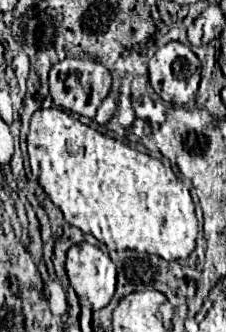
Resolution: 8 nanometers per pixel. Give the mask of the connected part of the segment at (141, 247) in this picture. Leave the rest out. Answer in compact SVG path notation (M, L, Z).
M49 108L49 110L37 110L31 118L31 128L27 134L27 151L29 155L30 168L40 168L39 184L43 186L45 194L51 198L51 202L55 206L61 208L65 220L71 226L77 226L83 234L93 234L99 242L104 243L109 250L135 250L135 252L145 252L145 254L155 254L163 260L185 260L193 250L195 250L195 238L197 238L197 216L195 216L195 206L189 194L189 188L185 188L185 184L181 182L181 178L177 178L173 174L173 170L169 166L163 166L157 158L137 152L135 148L129 148L123 142L117 142L89 126L85 126L83 122L79 122L77 118L69 116L67 112L59 110L59 108Z

